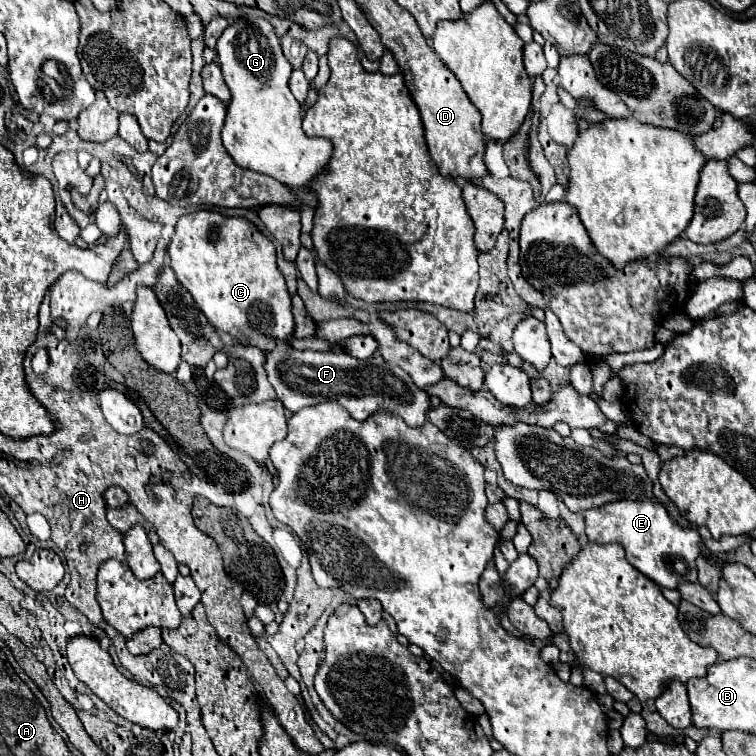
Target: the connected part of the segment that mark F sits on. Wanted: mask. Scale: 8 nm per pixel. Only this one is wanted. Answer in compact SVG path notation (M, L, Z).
M281 342L277 350L271 350L265 356L267 378L277 392L277 398L289 412L299 412L301 408L325 400L337 400L357 420L365 420L371 414L385 410L387 414L401 416L413 428L427 422L427 412L431 408L429 394L423 388L415 386L405 370L385 362L379 352L369 360L357 360L347 352L299 352L289 348L289 342Z

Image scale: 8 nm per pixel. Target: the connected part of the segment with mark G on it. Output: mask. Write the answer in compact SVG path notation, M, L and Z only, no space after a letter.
M239 18L239 20L235 20L235 22L221 34L221 38L219 38L219 42L217 42L217 58L219 58L221 70L223 70L223 78L225 78L227 86L229 86L229 90L231 90L231 102L229 102L229 106L227 106L227 118L225 118L225 124L223 124L223 130L221 130L221 140L223 140L225 150L227 150L229 156L233 158L233 162L237 162L237 166L241 166L241 168L245 168L245 170L253 170L253 172L259 172L259 174L267 174L267 176L275 178L277 182L287 184L289 188L295 188L295 190L297 190L297 188L305 188L305 190L309 190L311 182L313 182L319 174L325 174L327 164L329 164L329 158L331 158L331 154L333 154L333 146L331 146L331 142L325 140L325 138L309 138L309 136L301 130L301 104L295 100L295 96L293 96L291 90L289 90L289 76L291 76L293 68L289 66L287 58L285 58L283 52L281 52L281 44L279 44L279 38L277 38L277 34L275 34L273 26L271 26L267 20L263 20L263 18L253 18L253 20L251 20L251 18Z

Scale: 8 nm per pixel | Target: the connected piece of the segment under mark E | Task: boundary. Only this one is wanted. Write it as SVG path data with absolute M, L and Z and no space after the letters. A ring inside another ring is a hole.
M651 498L607 502L603 506L585 510L583 516L585 534L589 540L597 544L621 544L633 568L637 568L657 586L675 588L679 582L697 582L695 558L701 554L701 534L697 528L681 528L669 518L665 508L655 504Z

